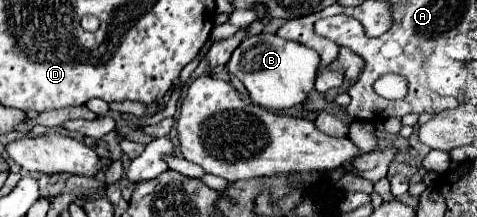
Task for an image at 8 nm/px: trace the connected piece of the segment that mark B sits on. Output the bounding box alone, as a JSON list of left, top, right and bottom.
[226,33,320,111]

